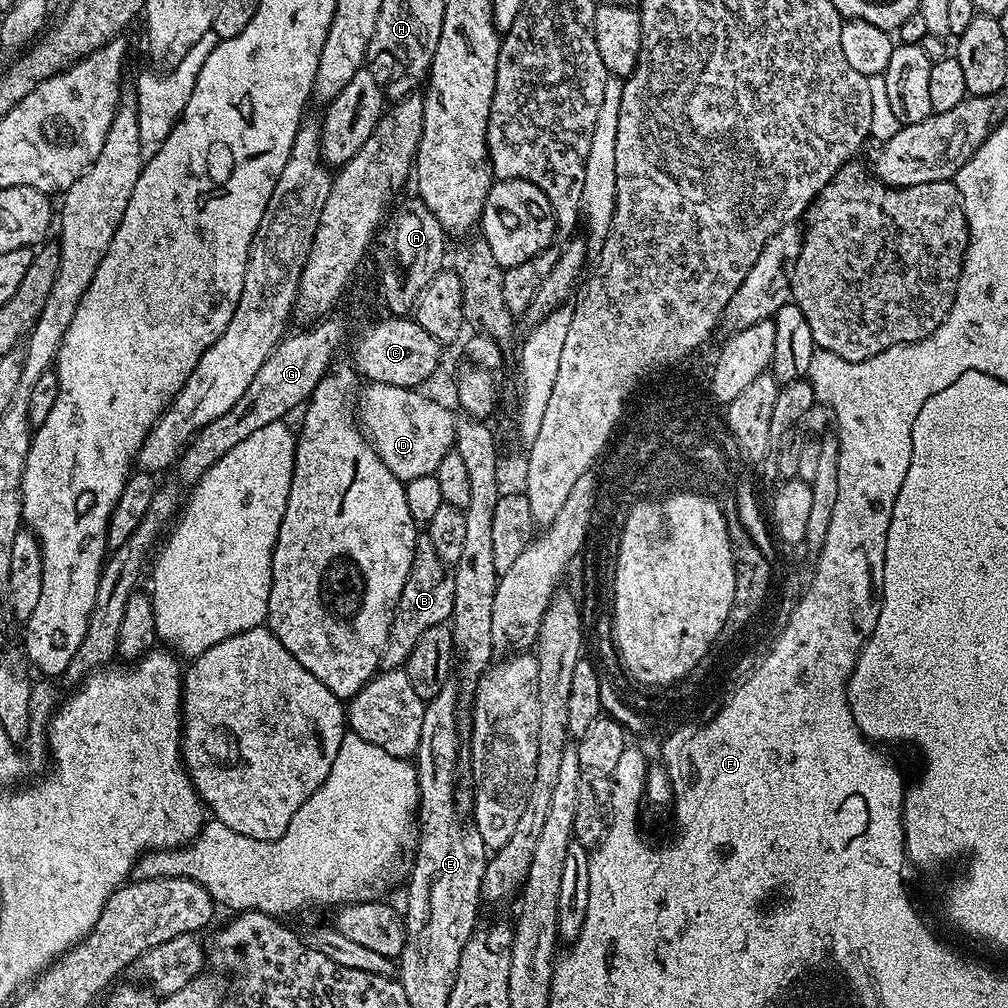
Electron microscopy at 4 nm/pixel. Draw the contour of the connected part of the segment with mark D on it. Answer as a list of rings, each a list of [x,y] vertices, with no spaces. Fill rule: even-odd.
[[[374,382],[364,387],[357,397],[357,419],[387,469],[405,484],[435,475],[442,458],[453,449],[456,441],[455,413],[417,389]]]

